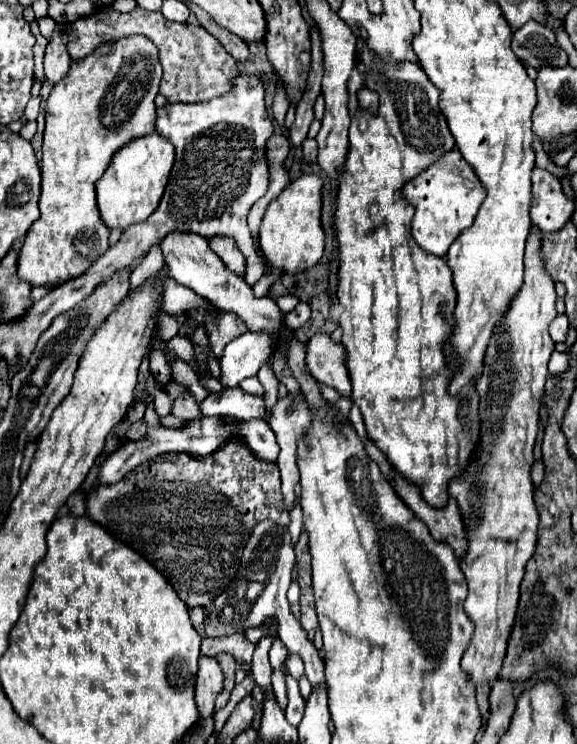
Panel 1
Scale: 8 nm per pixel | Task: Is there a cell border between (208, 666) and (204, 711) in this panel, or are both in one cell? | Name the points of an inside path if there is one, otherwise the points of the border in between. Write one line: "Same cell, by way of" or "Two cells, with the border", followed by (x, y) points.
Same cell, by way of (214, 678), (206, 696)

